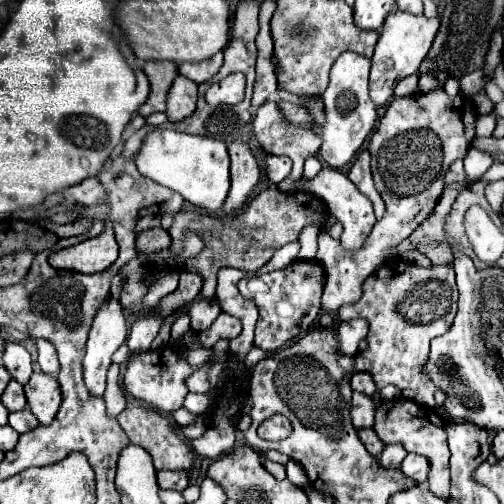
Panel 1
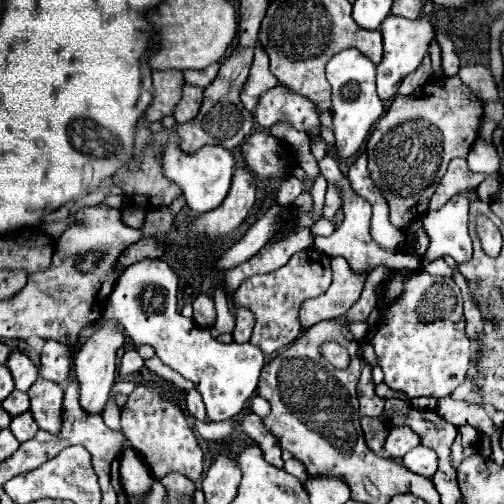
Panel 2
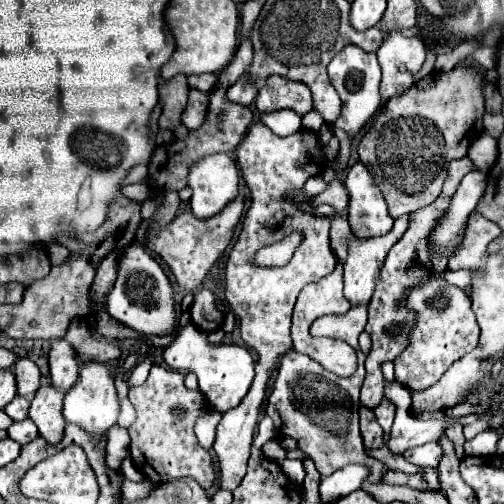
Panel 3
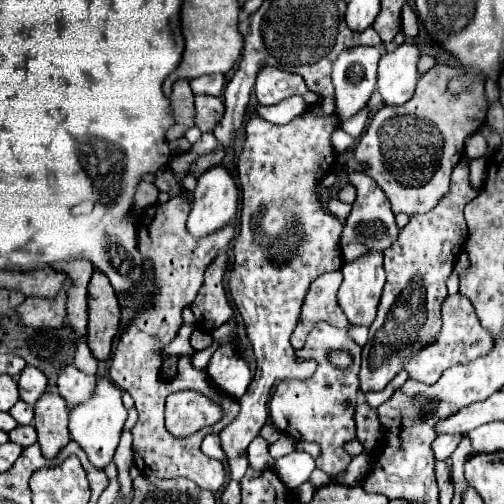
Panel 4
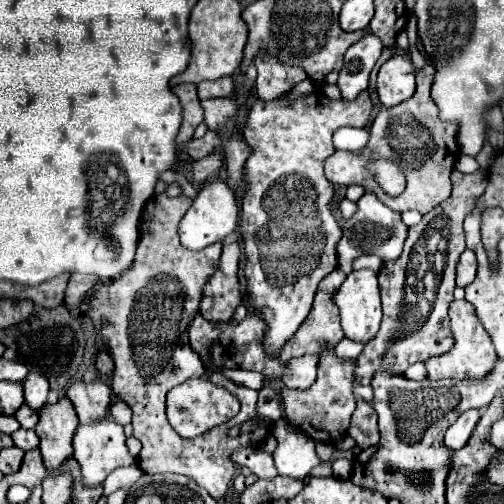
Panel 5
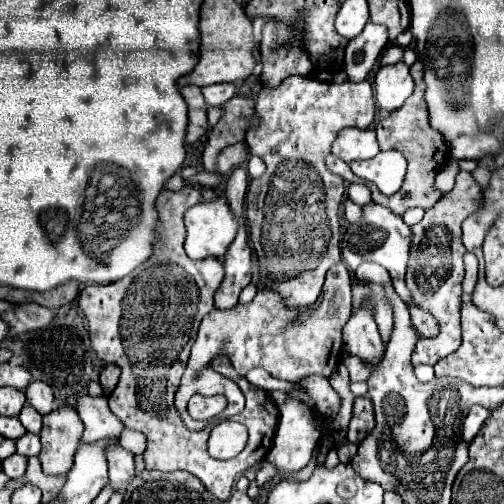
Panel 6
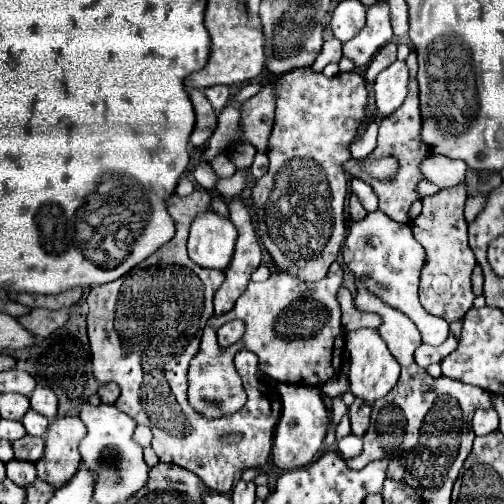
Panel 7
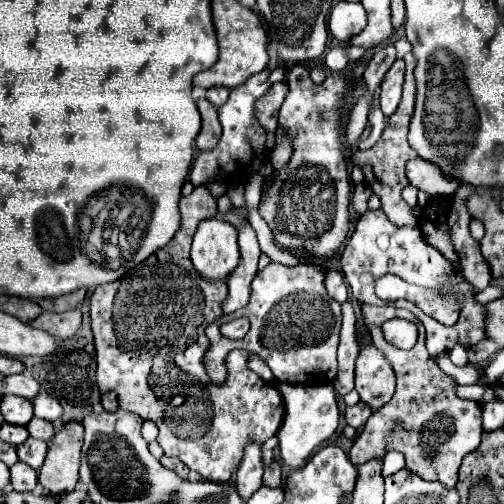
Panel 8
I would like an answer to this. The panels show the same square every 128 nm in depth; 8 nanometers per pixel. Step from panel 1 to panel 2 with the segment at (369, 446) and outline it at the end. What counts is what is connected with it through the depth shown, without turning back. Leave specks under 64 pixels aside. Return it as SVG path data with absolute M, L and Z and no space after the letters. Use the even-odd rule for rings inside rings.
M362 418L360 424L362 424L364 436L366 436L366 444L370 446L370 450L380 454L382 448L384 448L384 440L386 440L386 436L390 432L388 424L382 418Z

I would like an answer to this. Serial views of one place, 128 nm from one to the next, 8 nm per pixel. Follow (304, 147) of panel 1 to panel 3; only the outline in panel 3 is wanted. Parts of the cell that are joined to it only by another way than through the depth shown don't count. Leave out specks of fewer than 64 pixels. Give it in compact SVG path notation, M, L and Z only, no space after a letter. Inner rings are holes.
M270 76L256 96L256 108L260 114L294 110L296 114L304 116L312 110L312 94L302 82L294 82L282 76ZM321 176L310 177L305 183L303 190L310 197L318 195L320 192L323 192L327 188L326 182L322 179Z

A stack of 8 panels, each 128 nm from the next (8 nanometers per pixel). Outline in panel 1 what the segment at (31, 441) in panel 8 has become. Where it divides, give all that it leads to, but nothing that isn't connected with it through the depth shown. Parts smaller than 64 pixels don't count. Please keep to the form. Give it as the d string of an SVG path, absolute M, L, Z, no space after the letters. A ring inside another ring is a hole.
M24 408L24 410L18 410L18 412L10 412L10 426L18 432L18 434L24 434L32 428L36 428L40 422L36 420L36 416L32 414L30 408Z

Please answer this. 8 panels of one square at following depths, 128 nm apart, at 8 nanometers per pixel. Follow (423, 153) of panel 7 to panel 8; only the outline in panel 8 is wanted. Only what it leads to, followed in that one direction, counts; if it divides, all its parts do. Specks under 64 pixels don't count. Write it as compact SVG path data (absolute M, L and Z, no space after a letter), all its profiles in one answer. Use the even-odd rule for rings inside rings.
M408 52L404 56L404 62L406 62L406 78L404 78L404 92L402 92L402 100L400 100L398 110L388 118L386 128L384 128L380 140L374 144L374 148L352 154L352 164L362 168L366 184L370 184L370 190L380 198L382 210L386 212L386 216L392 224L396 224L396 226L418 226L418 218L412 214L412 208L402 198L402 190L408 186L406 164L408 164L408 160L418 158L416 150L408 144L408 126L410 126L412 112L414 112L414 92L416 92L416 86L414 86L414 66L416 66L414 54Z

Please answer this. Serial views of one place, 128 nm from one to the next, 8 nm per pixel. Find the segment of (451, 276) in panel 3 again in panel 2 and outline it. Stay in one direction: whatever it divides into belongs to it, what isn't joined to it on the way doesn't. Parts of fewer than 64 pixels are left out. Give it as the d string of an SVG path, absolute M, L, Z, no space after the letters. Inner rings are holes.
M442 258L438 260L432 260L432 262L426 262L426 260L420 260L420 268L428 274L440 274L440 276L452 276L452 270L446 266L446 262Z

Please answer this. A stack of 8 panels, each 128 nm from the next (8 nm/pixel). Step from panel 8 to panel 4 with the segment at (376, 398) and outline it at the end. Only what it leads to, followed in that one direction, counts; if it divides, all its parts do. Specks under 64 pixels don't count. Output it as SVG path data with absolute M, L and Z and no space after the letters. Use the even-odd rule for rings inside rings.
M368 250L364 256L344 262L338 304L354 326L370 326L384 286L382 252Z

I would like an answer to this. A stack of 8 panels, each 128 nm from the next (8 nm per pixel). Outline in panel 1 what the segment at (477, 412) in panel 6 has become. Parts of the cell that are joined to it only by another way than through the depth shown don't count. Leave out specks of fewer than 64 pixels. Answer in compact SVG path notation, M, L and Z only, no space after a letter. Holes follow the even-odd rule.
M408 454L404 458L404 462L400 464L400 470L404 472L404 476L422 484L422 482L426 482L426 476L428 476L428 460L420 454Z

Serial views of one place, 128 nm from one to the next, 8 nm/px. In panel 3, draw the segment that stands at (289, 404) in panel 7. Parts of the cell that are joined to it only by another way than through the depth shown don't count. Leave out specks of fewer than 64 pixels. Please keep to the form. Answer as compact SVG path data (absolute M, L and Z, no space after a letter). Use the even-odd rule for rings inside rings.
M286 458L286 460L280 464L280 468L284 468L284 474L286 474L290 480L294 480L296 484L302 484L302 480L304 480L304 476L306 476L304 466L302 466L302 460L290 460L290 458Z

